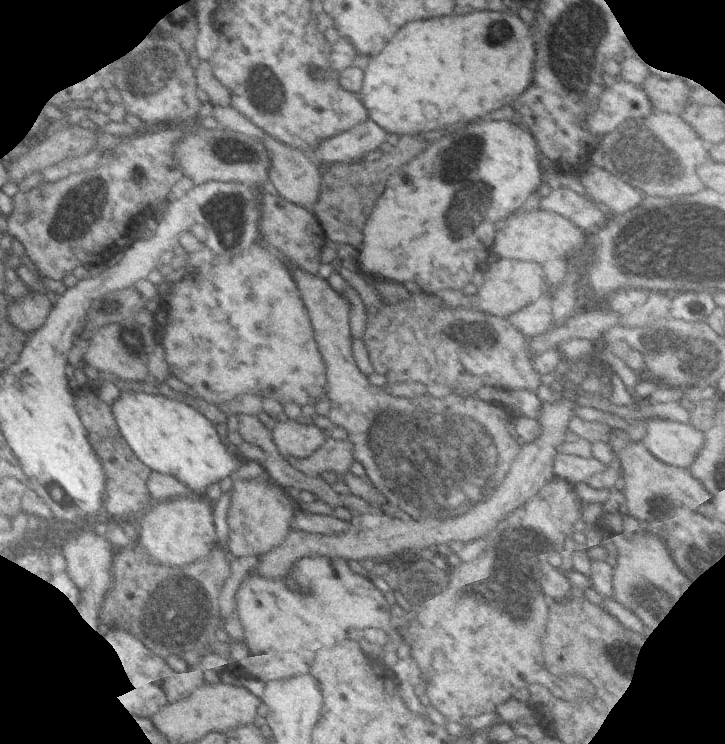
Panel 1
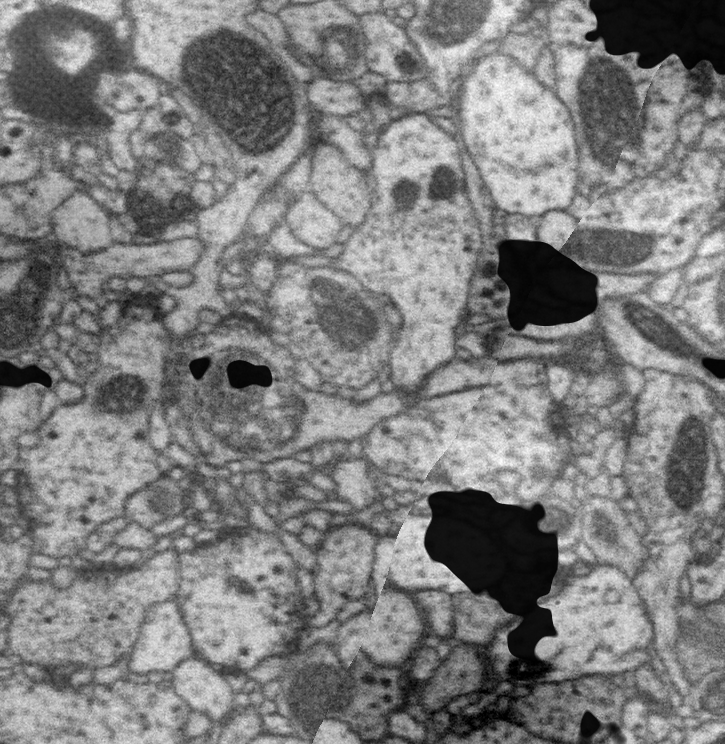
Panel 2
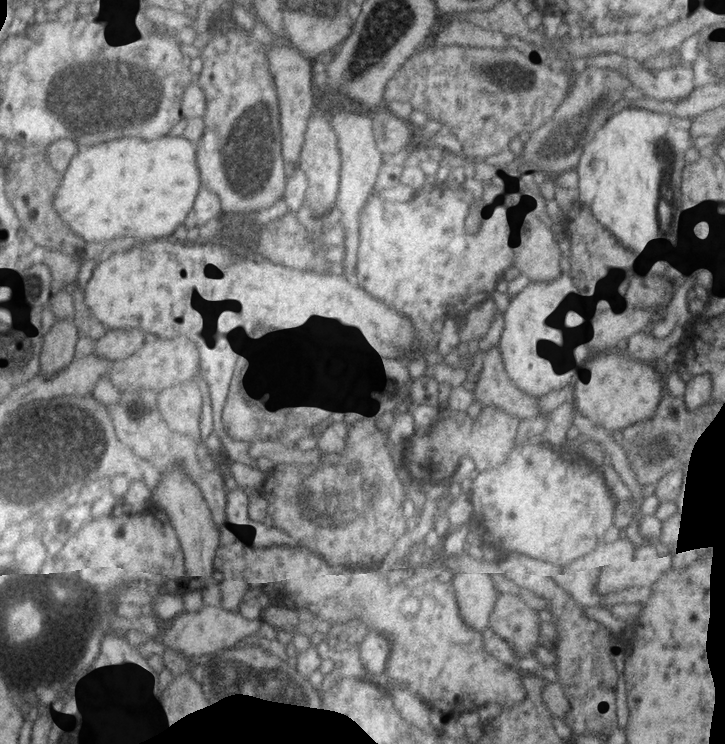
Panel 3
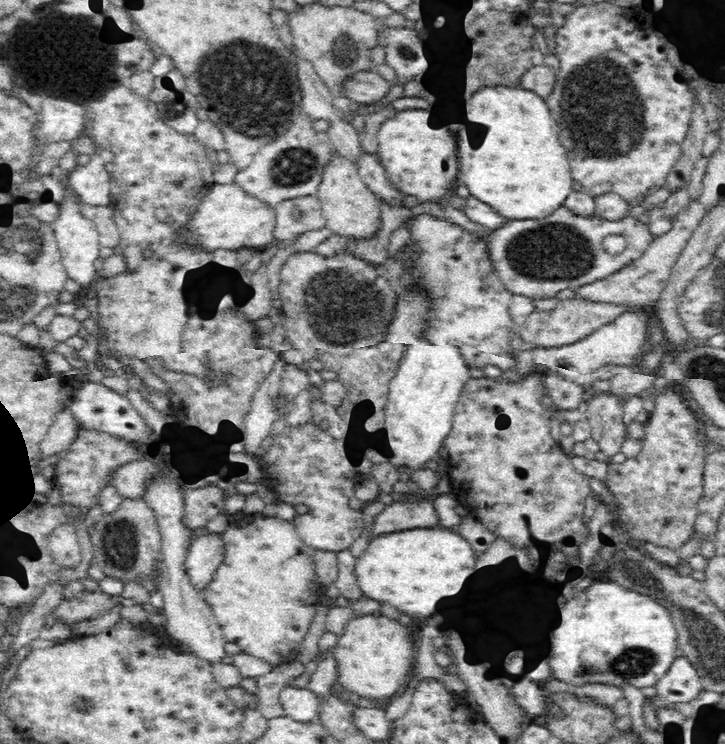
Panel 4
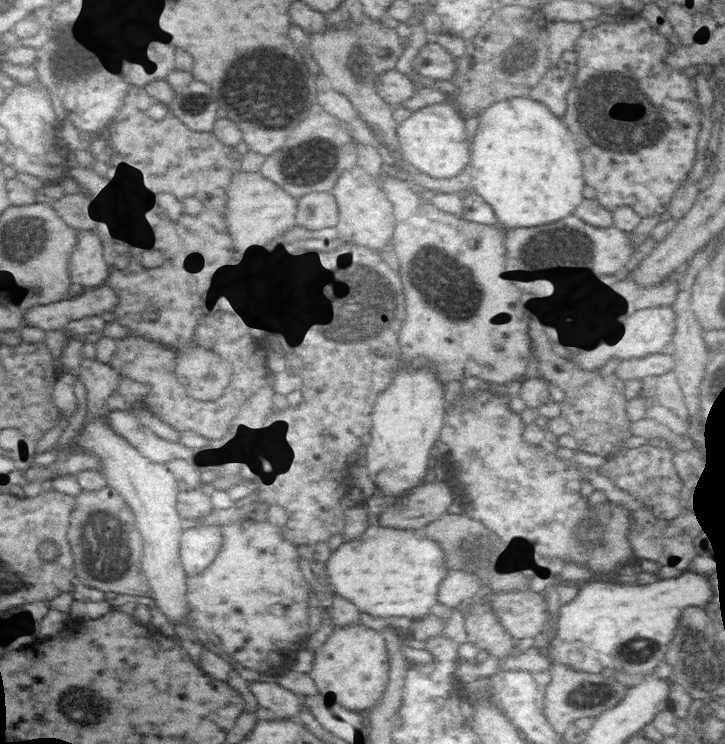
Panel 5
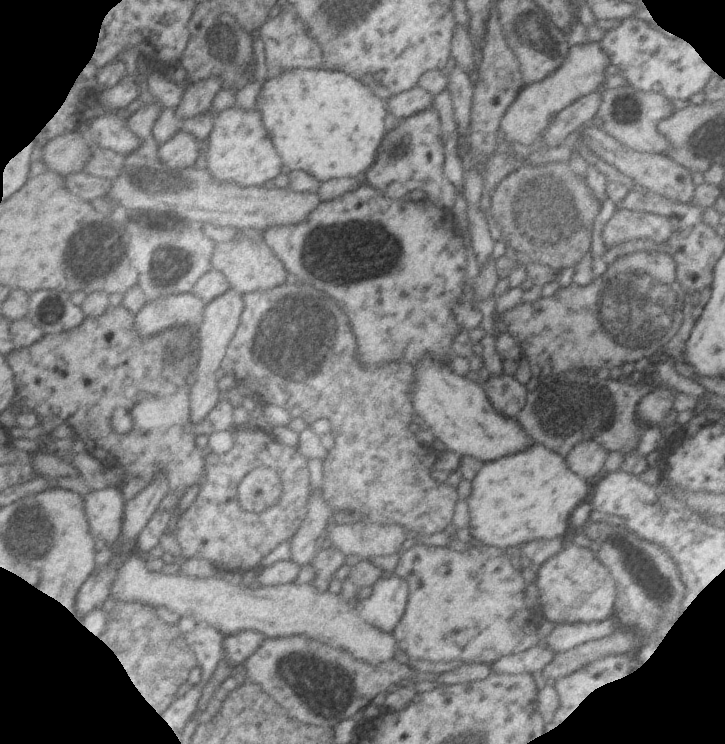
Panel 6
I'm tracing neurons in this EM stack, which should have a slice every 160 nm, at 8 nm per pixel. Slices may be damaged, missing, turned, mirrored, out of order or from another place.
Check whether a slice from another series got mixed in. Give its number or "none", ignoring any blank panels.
none

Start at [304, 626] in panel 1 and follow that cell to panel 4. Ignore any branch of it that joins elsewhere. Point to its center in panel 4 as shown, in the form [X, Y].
[264, 595]

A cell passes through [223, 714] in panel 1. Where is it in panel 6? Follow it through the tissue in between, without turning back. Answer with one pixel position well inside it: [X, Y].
[304, 609]

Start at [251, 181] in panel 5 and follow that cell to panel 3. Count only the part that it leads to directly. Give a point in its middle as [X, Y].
[182, 501]

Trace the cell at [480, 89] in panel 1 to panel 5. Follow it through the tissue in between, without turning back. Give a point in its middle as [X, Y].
[524, 161]

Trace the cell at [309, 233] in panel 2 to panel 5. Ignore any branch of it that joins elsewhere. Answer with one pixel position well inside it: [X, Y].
[317, 212]

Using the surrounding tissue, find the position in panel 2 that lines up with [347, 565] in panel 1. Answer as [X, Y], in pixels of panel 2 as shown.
[236, 542]

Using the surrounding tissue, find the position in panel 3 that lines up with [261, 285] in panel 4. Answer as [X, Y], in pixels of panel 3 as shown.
[247, 453]

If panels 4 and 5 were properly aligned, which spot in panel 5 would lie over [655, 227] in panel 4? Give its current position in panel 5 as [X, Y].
[667, 227]

